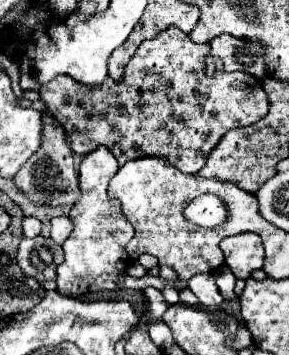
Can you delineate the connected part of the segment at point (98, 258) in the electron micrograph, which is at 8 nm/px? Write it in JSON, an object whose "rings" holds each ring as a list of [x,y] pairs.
{"rings":[[[99,147],[97,151],[87,153],[81,161],[81,197],[69,211],[75,229],[63,243],[65,261],[57,267],[57,291],[63,295],[79,297],[87,291],[113,291],[117,289],[117,277],[125,273],[129,263],[125,247],[133,237],[133,227],[119,207],[119,201],[109,197],[109,181],[113,179],[115,171],[119,171],[119,165],[107,147]]]}

